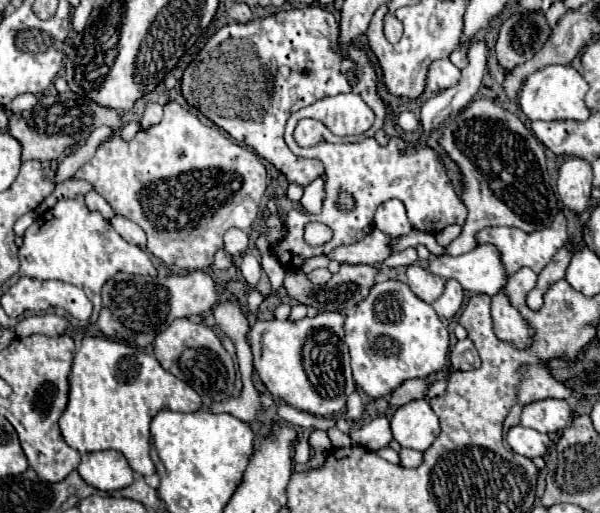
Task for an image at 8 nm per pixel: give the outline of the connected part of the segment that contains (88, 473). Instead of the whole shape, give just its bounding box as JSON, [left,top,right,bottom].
[77,450,133,492]

